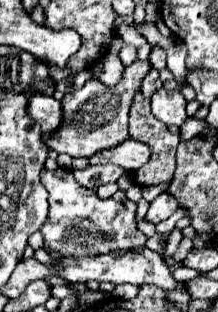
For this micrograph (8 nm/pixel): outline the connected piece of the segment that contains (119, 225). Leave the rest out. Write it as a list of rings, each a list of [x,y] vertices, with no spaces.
[[[56,168],[54,172],[44,170],[40,178],[50,194],[48,222],[40,230],[44,236],[44,248],[48,252],[60,258],[84,258],[146,246],[146,234],[136,228],[136,202],[128,200],[122,190],[118,190],[112,198],[102,200],[96,190],[80,186],[68,168]]]

